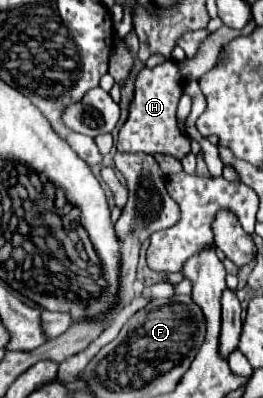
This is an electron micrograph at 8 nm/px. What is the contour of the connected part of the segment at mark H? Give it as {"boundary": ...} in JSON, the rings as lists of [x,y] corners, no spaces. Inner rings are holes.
{"boundary":[[[168,59],[162,65],[152,69],[144,67],[136,77],[136,91],[134,101],[130,103],[130,115],[124,127],[118,133],[118,151],[120,153],[166,153],[176,159],[182,159],[190,151],[190,139],[180,133],[176,121],[176,107],[178,99],[182,97],[184,79],[178,69],[178,63]]]}

